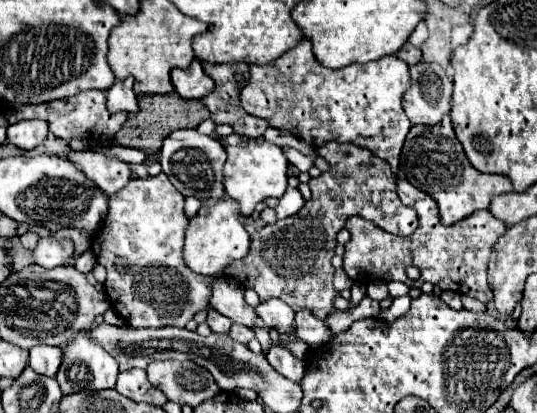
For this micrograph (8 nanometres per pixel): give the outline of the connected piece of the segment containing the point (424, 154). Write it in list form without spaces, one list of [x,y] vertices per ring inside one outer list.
[[[448,115],[436,125],[414,125],[410,129],[400,155],[398,179],[410,181],[414,187],[432,197],[438,203],[444,225],[452,225],[478,209],[486,209],[494,195],[512,191],[512,183],[506,175],[480,173],[470,165],[456,133],[452,131]]]

